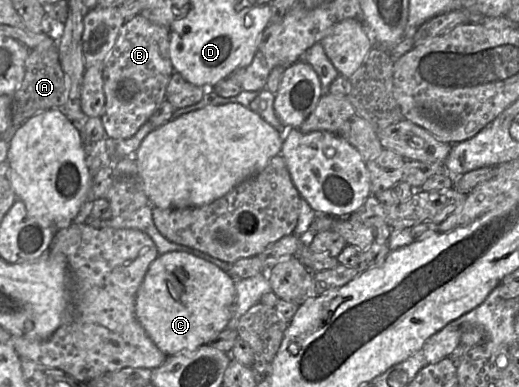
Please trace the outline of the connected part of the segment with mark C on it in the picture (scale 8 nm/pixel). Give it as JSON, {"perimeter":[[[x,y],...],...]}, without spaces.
{"perimeter":[[[171,251],[151,263],[136,293],[135,315],[154,344],[167,356],[208,345],[234,314],[235,279],[215,264],[192,254]]]}

